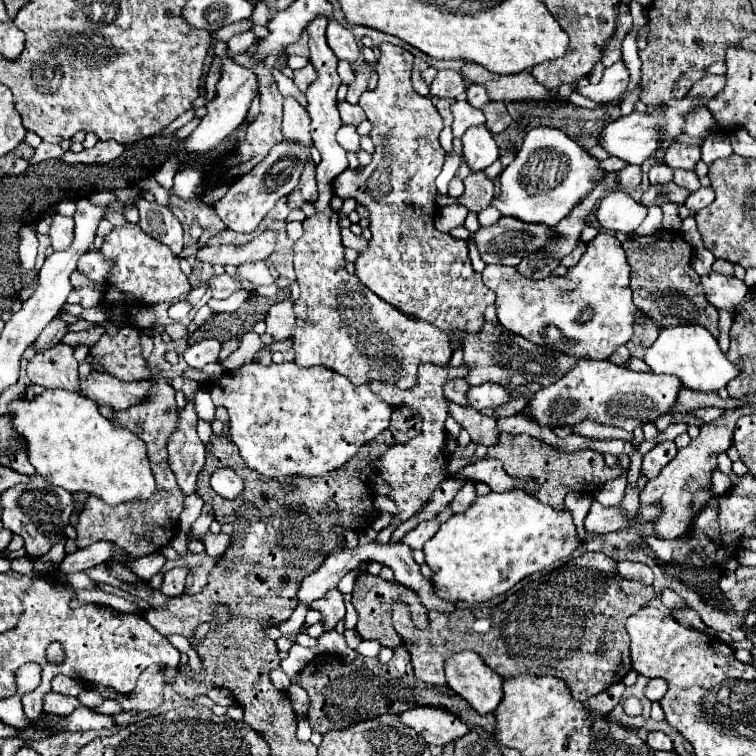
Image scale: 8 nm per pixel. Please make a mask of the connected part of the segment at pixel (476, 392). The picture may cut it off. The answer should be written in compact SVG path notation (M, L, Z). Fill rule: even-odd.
M479 384L469 388L467 400L475 410L483 410L483 408L495 408L507 404L511 398L501 384Z

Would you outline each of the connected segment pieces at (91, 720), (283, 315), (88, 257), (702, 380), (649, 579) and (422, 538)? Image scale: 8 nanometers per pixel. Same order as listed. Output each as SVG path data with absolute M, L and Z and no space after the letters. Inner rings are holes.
M79 704L77 710L69 716L65 716L65 722L67 724L67 730L89 730L89 728L111 728L115 722L111 716L105 716L105 714L95 714L91 712L91 708Z
M287 296L285 300L273 304L265 316L267 330L277 342L289 340L295 330L295 314L293 314L293 300Z
M89 250L85 256L77 260L77 270L85 274L93 282L105 282L111 270L111 264L103 260L99 250Z
M667 326L661 330L657 342L645 352L645 364L655 374L671 374L681 380L685 388L701 392L717 392L739 374L739 366L731 364L721 352L717 340L703 326Z
M631 562L631 564L617 564L617 574L621 578L627 578L627 580L641 580L645 584L653 584L653 572L649 566L645 564L637 564L637 562Z
M431 518L429 522L421 522L421 526L413 528L409 534L405 534L403 542L409 544L413 550L421 550L423 544L425 544L429 538L433 538L433 534L439 530L439 524L441 524L441 522L439 522L437 518Z

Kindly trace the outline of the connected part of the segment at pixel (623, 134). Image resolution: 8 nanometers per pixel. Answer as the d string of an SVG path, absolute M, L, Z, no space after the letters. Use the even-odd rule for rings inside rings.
M681 98L681 100L673 100L669 102L665 108L655 110L653 114L637 114L631 112L629 116L621 116L615 122L611 122L609 126L605 126L599 134L599 146L609 154L609 156L617 156L627 164L643 164L649 156L653 156L653 152L659 148L659 142L665 138L679 138L683 132L683 122L685 122L685 114L693 112L693 98Z

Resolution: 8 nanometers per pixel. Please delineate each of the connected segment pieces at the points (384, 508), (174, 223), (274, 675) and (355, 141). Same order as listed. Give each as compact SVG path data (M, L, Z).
M375 495L373 504L376 509L378 508L379 512L393 512L393 514L397 514L397 506L393 506L393 500L389 496Z
M139 200L139 226L145 234L155 238L157 242L171 248L175 256L183 250L183 226L179 220L171 214L167 206L161 206L157 202Z
M275 668L275 670L271 670L271 682L273 682L273 686L277 688L277 690L281 690L281 692L287 692L287 688L291 686L291 682L289 682L289 678L287 678L287 674L281 670L281 668Z
M341 126L337 132L337 142L347 150L347 152L359 152L359 134L355 126Z

